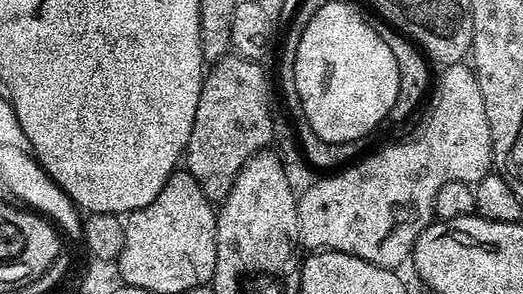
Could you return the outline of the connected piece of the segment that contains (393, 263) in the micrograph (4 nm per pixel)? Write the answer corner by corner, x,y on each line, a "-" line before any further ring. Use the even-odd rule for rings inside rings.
467,65
449,66
435,79
430,94
432,107
420,122
420,127
405,142
392,142
369,158
361,157
343,167
339,172
320,176
305,194
299,195
298,224
300,241
309,251
333,250
358,256
375,266
400,268
412,256
412,249
425,228
432,223
436,209
434,196
438,188
451,182
475,184
493,173
492,133
486,120
486,104
482,104
482,92
478,88
475,73

